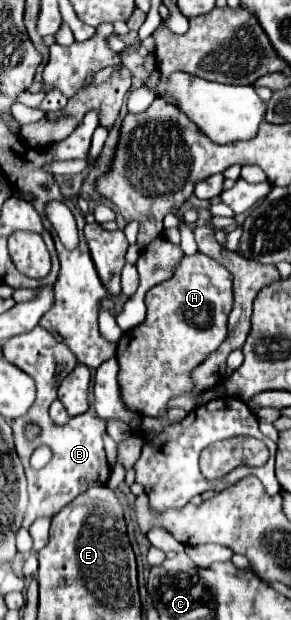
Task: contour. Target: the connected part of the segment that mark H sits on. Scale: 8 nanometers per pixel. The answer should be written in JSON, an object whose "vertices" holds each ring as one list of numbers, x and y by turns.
{"vertices":[[197,252,195,256,183,256,173,278,163,284,157,284,147,292,145,322,139,324,135,330,125,332,117,344,121,400,129,410,143,416,163,416,167,410,167,402,173,396,179,396,193,388,189,378,191,370,199,366,211,352,215,352,227,336,227,316,233,306,231,280,233,276,227,268]]}

